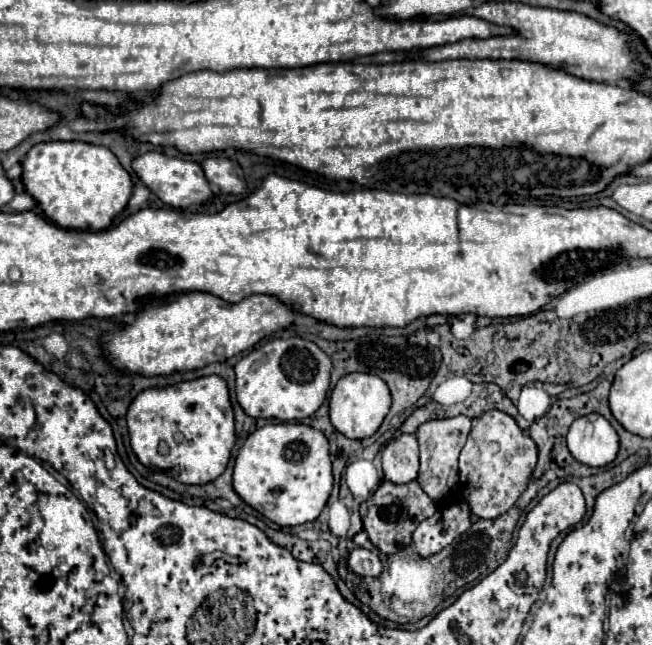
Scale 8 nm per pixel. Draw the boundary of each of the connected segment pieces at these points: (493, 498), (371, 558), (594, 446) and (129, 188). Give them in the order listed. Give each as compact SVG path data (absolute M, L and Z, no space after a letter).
M489 410L473 420L471 434L459 456L459 486L471 512L479 518L497 518L505 514L527 488L537 464L535 442L517 426L517 422L499 410Z
M355 548L349 554L349 570L359 576L379 576L383 572L383 564L377 554L365 548Z
M587 414L571 424L567 446L573 458L581 464L601 468L615 460L619 436L601 414Z
M85 142L35 144L23 160L23 184L53 222L93 232L112 226L133 194L133 180L117 156L105 146Z

